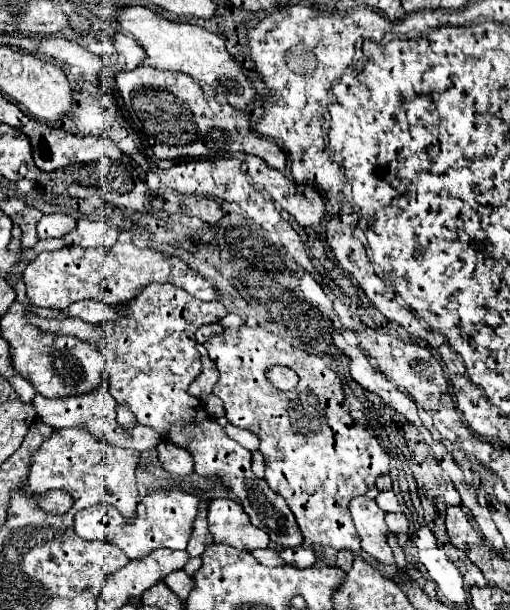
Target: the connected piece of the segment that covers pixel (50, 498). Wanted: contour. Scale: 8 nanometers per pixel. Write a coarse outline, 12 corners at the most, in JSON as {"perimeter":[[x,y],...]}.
{"perimeter":[[46,491],[36,503],[46,513],[62,515],[74,499],[66,491]]}

